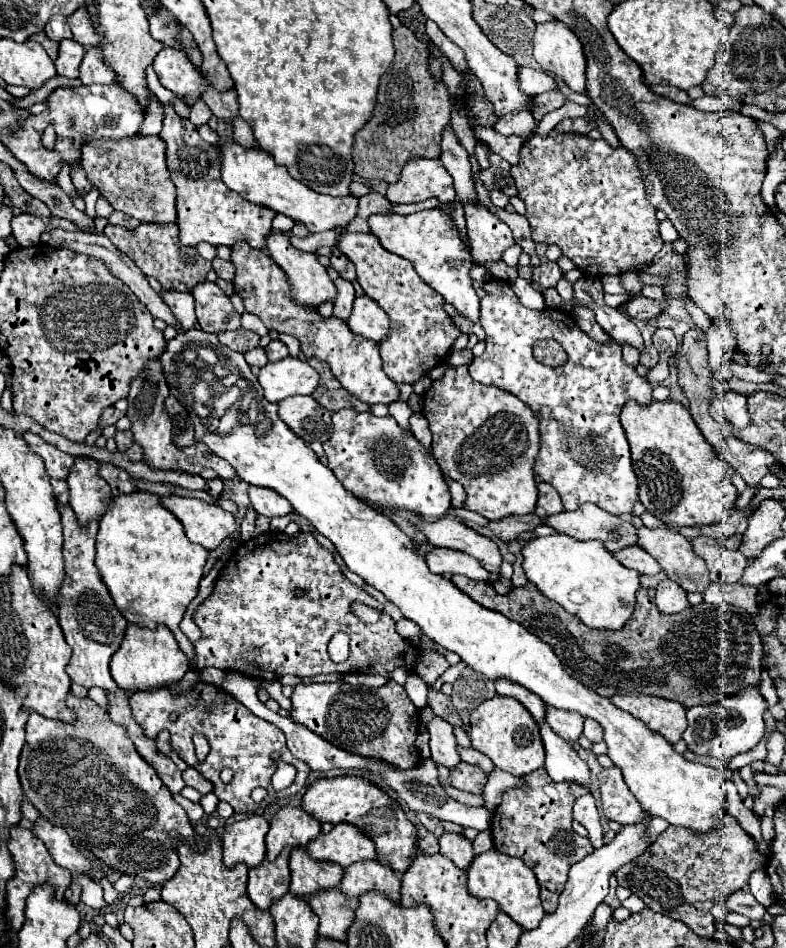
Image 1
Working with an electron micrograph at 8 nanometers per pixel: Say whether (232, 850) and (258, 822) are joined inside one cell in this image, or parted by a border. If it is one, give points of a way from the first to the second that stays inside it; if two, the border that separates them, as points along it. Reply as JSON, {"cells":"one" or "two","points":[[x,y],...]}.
{"cells":"one","points":[[233,850]]}

